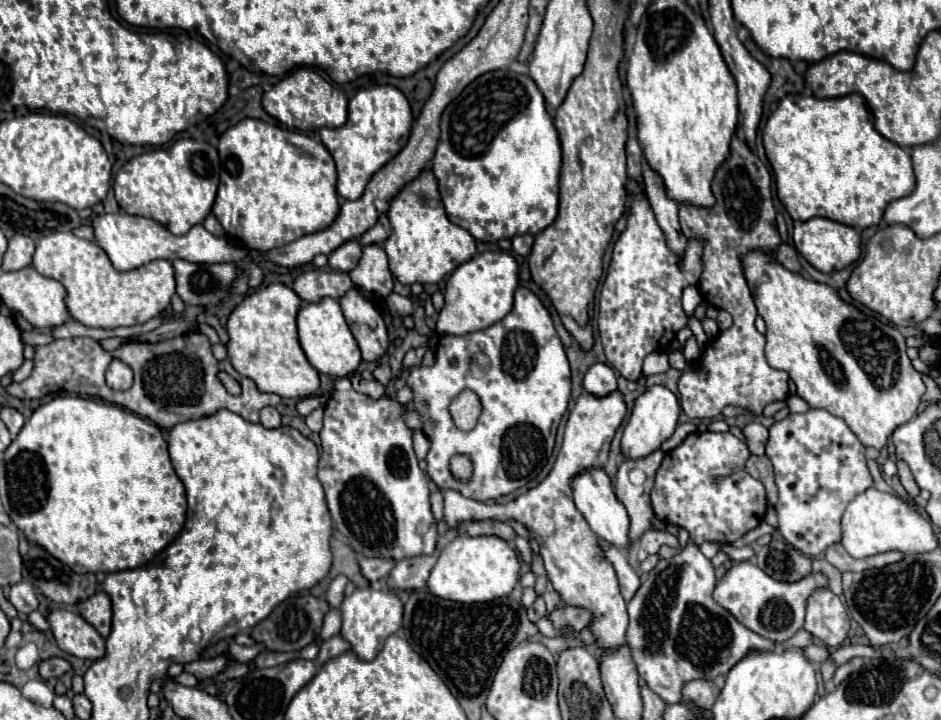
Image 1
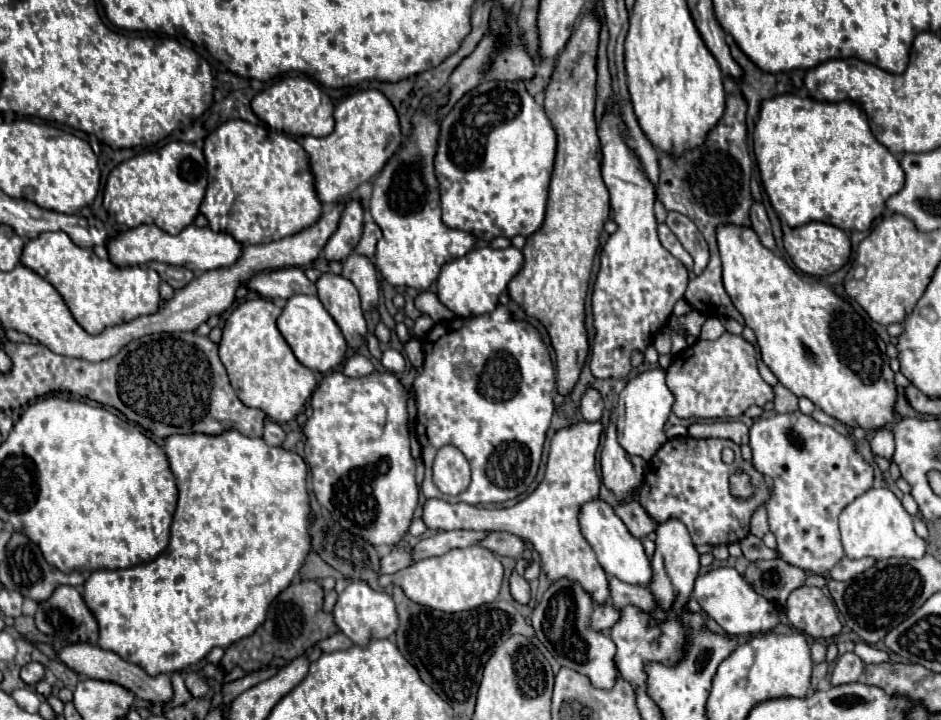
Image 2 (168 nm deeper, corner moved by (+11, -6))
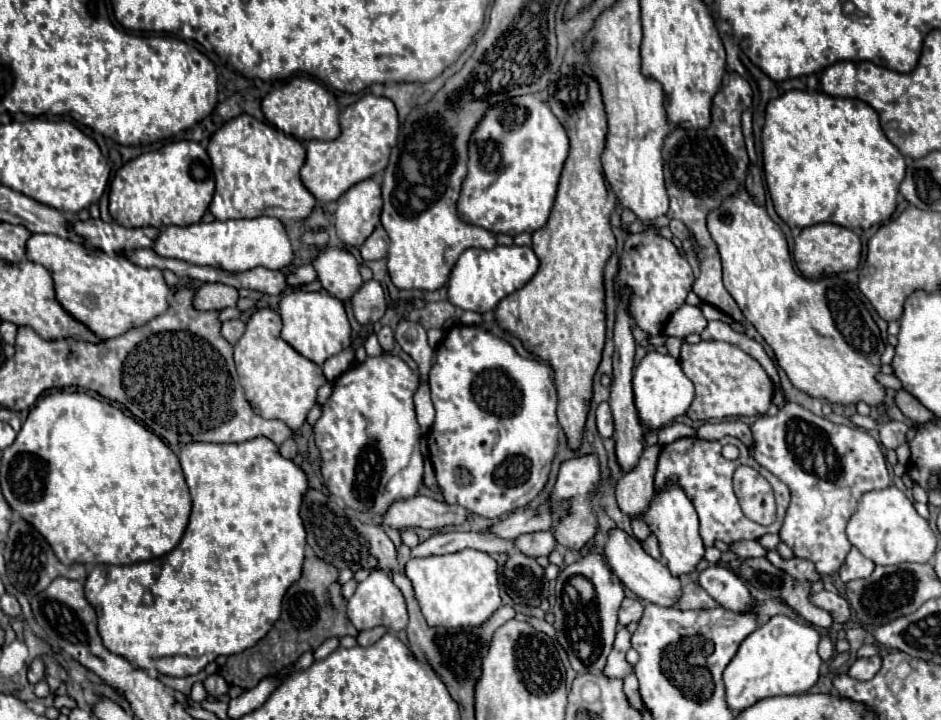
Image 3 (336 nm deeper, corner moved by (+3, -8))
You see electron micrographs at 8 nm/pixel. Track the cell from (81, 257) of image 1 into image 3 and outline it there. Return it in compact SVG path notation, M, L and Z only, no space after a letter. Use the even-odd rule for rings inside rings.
M32 234L26 242L26 256L50 270L60 306L102 340L122 336L168 308L166 296L170 288L166 290L162 270L158 268L140 268L122 256L108 256L96 248L86 250L84 244L50 234Z

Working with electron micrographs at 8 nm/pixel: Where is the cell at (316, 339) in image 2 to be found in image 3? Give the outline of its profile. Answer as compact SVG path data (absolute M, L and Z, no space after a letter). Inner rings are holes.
M292 290L282 296L278 310L284 322L282 328L284 342L288 342L296 352L316 362L318 366L322 366L330 356L338 354L350 344L350 324L348 324L344 304L338 298L330 296L328 292Z

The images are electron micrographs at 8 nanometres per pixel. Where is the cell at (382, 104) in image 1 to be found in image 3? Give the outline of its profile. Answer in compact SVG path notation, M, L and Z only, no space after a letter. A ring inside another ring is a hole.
M366 94L340 114L340 128L342 134L332 142L318 144L318 140L310 140L306 144L306 162L300 170L300 178L308 192L320 202L334 202L350 186L380 174L386 168L390 150L398 140L400 122L392 100Z

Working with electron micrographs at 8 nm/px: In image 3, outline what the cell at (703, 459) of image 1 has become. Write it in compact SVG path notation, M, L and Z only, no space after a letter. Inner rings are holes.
M724 436L722 440L714 440L714 442L708 442L708 440L698 440L698 438L680 438L680 440L674 440L670 444L666 444L660 452L660 458L658 458L658 470L656 470L656 490L664 488L666 486L666 480L668 478L676 478L680 482L680 486L684 488L686 496L692 500L696 512L698 512L698 518L700 518L700 536L704 540L704 546L712 546L714 540L722 540L726 544L730 542L736 542L736 540L758 540L760 536L764 534L778 534L780 528L782 528L782 520L784 520L784 514L786 514L786 508L790 504L790 490L788 486L778 480L774 474L770 474L768 470L764 470L750 454L748 454L748 448L734 436ZM724 444L734 444L738 446L740 450L740 456L738 460L730 462L726 460L720 452L722 452L722 446ZM738 466L750 466L750 468L756 468L768 482L770 486L774 488L774 494L776 494L776 506L778 506L778 514L776 514L776 520L774 524L770 526L760 526L752 520L748 520L742 510L740 510L740 504L736 500L736 494L732 490L732 474Z

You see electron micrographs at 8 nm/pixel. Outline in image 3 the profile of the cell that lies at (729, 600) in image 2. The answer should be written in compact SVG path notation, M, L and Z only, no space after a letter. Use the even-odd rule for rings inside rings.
M710 566L702 570L698 582L726 610L746 612L754 604L746 584L726 566Z

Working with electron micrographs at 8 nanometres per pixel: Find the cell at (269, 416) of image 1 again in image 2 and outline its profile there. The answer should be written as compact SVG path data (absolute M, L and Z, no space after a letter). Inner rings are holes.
M266 420L264 422L264 434L262 434L264 442L268 446L280 446L282 440L284 440L284 430L280 428L280 424L272 422L272 420Z

